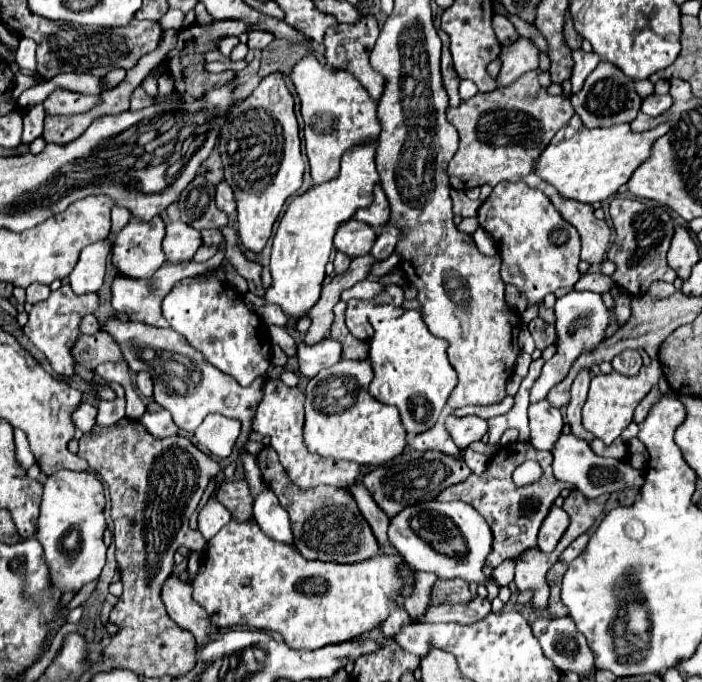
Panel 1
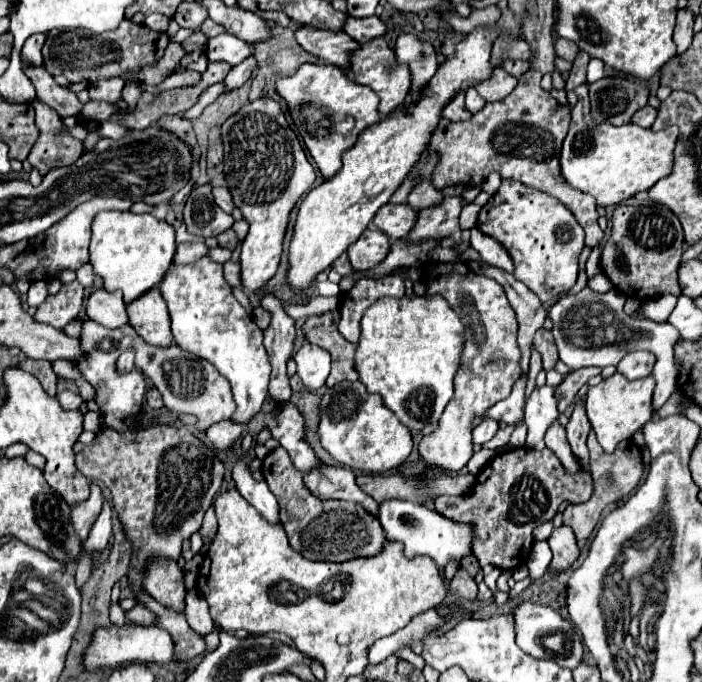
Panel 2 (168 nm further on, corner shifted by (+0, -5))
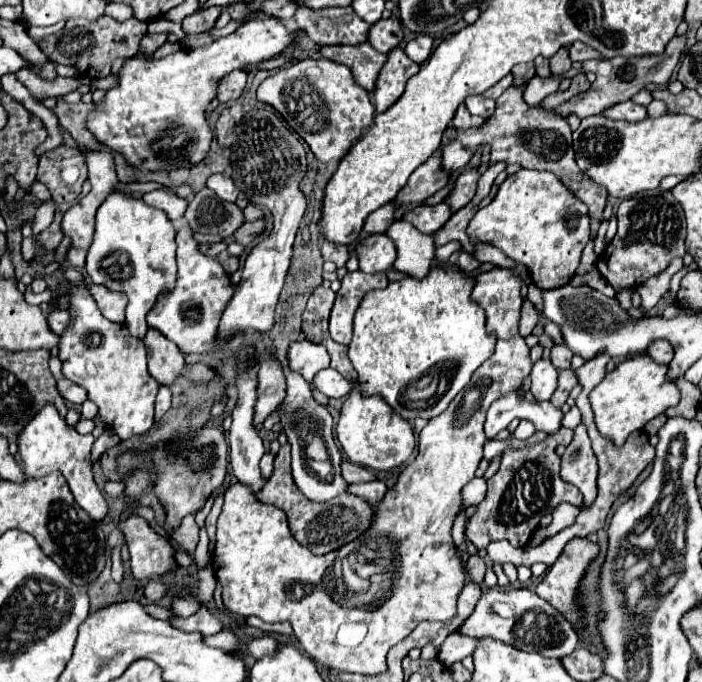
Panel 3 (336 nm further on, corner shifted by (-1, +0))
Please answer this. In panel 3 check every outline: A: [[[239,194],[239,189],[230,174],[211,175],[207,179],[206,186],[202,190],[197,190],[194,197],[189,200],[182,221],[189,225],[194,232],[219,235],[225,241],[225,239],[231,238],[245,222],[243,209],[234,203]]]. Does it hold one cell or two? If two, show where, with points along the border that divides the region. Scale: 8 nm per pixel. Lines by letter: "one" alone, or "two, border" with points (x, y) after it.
A: two, border (206, 185), (223, 200), (233, 202)

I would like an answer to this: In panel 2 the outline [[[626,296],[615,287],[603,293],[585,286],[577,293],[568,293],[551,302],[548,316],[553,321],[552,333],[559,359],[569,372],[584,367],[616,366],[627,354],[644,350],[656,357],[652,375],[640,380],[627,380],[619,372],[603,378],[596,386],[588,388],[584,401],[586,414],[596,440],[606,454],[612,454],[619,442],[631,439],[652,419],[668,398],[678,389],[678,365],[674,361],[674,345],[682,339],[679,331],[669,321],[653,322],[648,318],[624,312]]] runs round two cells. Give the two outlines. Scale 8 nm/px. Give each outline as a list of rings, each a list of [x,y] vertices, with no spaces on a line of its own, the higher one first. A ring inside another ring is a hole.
[[[585,286],[577,293],[568,293],[551,302],[548,316],[553,321],[552,333],[559,359],[566,364],[569,372],[584,367],[616,366],[627,354],[644,350],[656,357],[654,379],[656,386],[652,397],[653,415],[658,412],[668,398],[678,389],[678,365],[674,361],[674,345],[682,339],[679,331],[669,321],[653,322],[648,318],[629,315],[624,312],[626,296],[615,287],[603,293]]]
[[[619,372],[603,378],[596,386],[588,388],[584,401],[586,414],[591,429],[596,434],[596,440],[606,454],[612,454],[619,442],[631,439],[653,417],[652,397],[656,381],[654,375],[640,378],[640,380],[627,380]]]

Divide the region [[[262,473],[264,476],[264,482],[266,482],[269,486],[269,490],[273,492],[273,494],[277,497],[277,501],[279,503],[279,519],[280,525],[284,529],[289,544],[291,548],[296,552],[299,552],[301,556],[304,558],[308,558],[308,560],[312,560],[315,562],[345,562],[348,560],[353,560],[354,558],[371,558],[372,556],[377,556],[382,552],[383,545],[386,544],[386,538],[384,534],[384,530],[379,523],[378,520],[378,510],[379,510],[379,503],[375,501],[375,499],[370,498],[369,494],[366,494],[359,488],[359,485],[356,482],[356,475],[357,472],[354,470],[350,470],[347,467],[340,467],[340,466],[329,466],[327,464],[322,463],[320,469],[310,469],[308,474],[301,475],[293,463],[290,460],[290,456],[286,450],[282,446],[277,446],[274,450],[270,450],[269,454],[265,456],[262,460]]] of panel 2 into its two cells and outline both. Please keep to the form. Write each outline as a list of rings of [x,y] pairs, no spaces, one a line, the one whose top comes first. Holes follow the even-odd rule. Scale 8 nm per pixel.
[[[282,446],[270,450],[262,462],[264,482],[277,497],[280,525],[293,550],[308,560],[335,563],[371,558],[382,552],[386,538],[378,517],[352,501],[322,500],[314,496]]]
[[[322,463],[320,469],[310,469],[302,478],[317,498],[352,501],[363,506],[368,514],[378,517],[379,503],[359,488],[356,475],[357,472],[350,468]]]

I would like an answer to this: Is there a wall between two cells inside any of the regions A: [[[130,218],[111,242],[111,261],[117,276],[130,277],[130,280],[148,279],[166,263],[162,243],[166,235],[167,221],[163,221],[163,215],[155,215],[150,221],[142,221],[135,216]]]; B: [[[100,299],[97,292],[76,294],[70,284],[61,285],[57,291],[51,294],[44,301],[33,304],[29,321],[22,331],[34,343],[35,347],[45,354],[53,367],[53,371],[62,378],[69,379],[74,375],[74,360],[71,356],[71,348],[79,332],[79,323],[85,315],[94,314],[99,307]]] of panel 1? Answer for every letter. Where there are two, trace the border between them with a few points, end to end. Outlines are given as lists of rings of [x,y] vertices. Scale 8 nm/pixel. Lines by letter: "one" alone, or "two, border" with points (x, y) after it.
A: one
B: one

